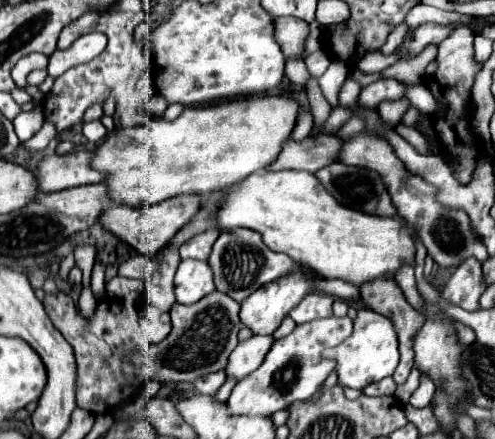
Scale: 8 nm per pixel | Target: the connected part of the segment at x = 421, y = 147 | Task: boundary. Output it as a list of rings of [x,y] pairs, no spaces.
[[[400,123],[400,125],[396,125],[396,133],[400,135],[400,137],[404,137],[418,153],[422,153],[422,155],[426,155],[428,151],[430,151],[430,145],[428,145],[428,141],[416,131],[416,129],[412,129],[412,127],[408,127],[408,125],[404,125],[404,123]]]

